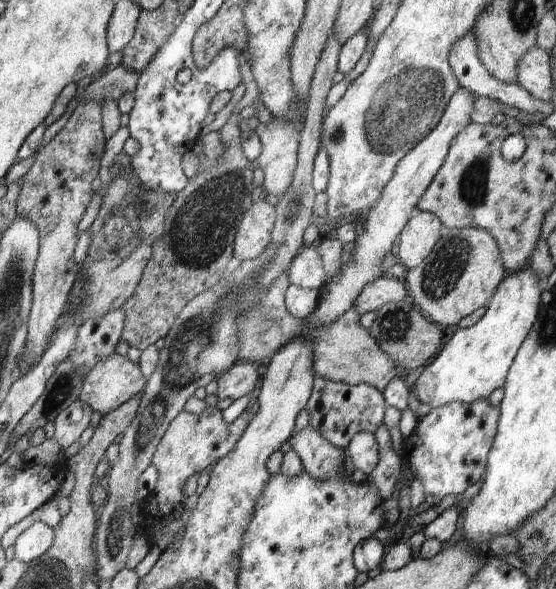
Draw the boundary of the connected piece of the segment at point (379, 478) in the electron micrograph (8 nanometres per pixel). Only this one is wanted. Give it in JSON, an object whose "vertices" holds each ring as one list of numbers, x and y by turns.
{"vertices":[[384,425,374,434,374,439,378,446,378,465,367,477,367,483,376,489,381,500,386,501,393,495,403,473,403,458,393,450,390,434]]}

